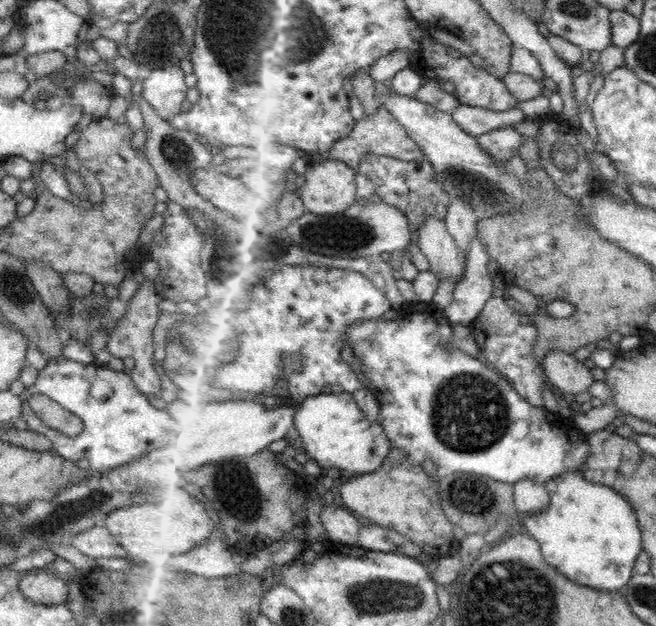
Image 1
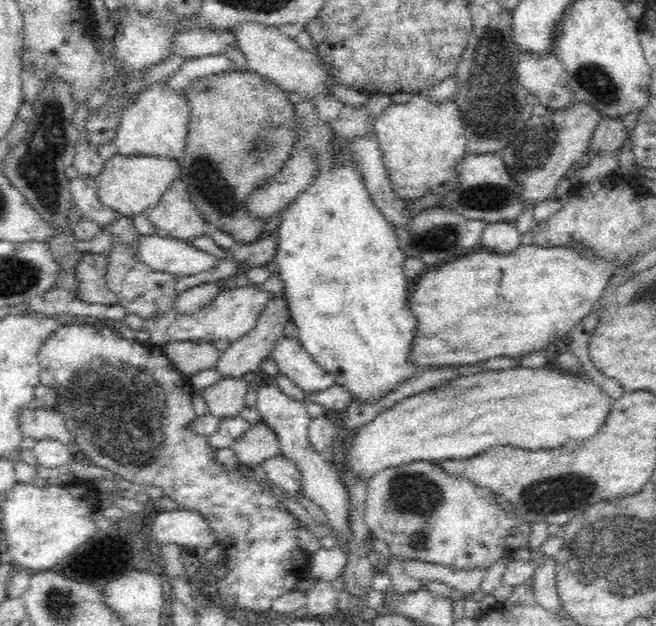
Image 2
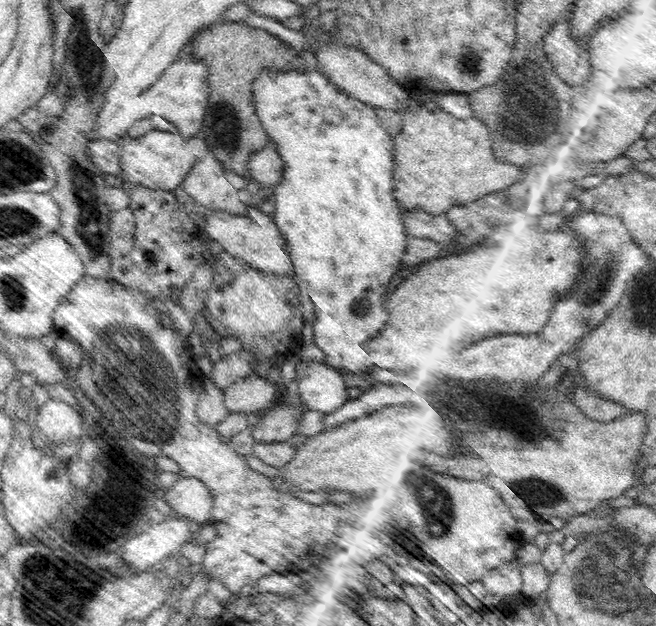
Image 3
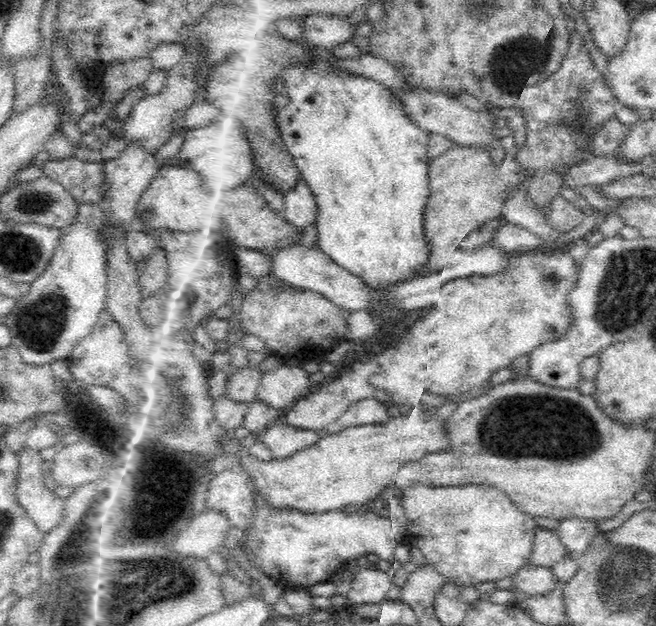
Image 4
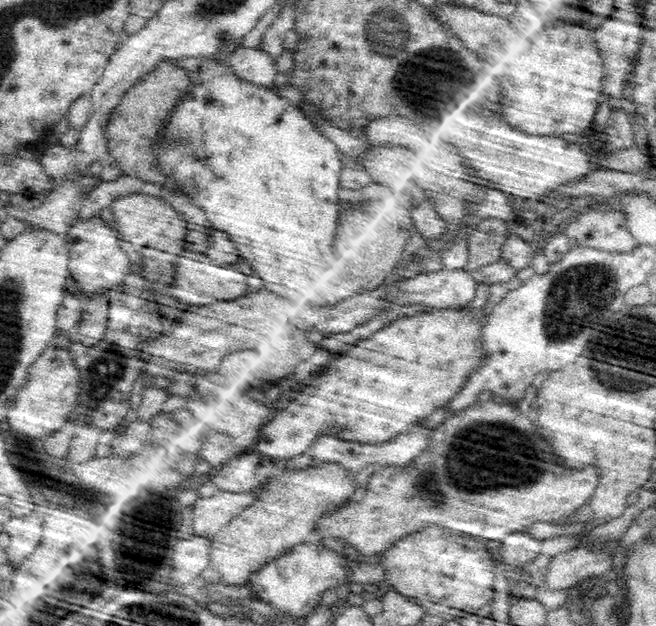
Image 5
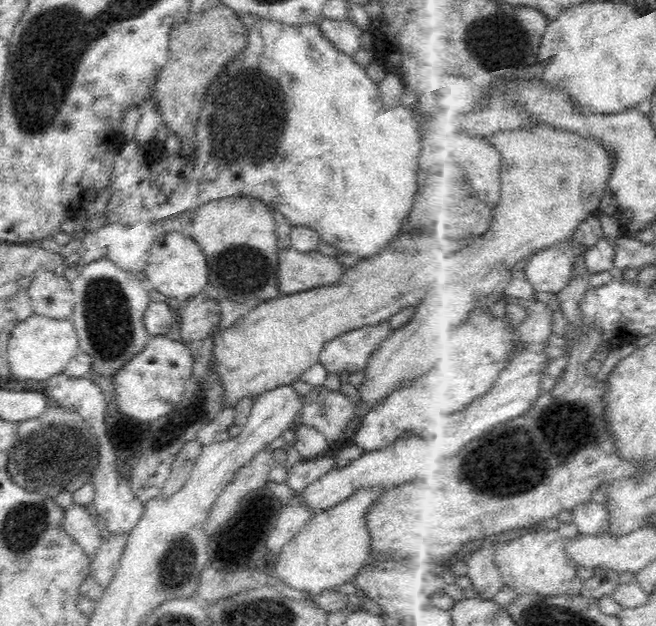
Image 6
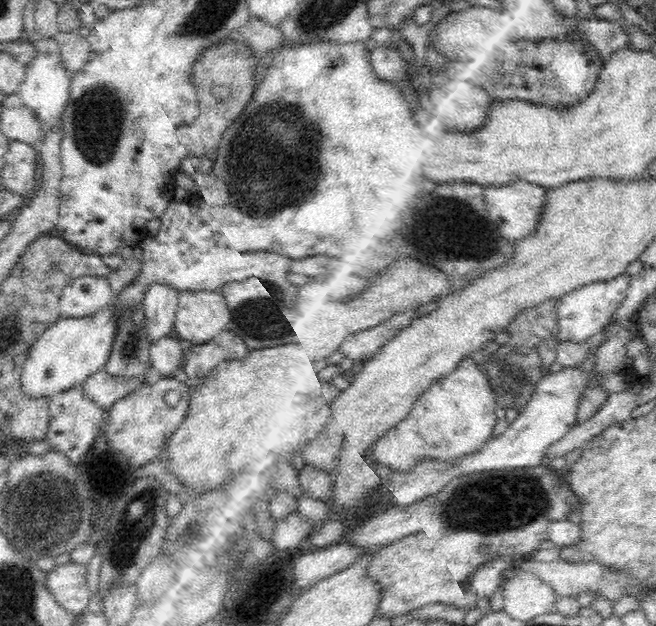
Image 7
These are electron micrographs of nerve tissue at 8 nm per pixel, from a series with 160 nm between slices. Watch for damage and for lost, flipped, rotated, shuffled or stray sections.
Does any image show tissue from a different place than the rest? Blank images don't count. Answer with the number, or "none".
1

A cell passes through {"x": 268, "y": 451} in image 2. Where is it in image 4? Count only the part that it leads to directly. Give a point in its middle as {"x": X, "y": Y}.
{"x": 454, "y": 340}

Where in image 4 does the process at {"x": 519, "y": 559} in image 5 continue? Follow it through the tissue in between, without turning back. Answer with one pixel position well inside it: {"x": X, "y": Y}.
{"x": 575, "y": 534}

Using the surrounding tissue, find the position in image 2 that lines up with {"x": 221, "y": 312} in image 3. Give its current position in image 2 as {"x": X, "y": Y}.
{"x": 210, "y": 335}

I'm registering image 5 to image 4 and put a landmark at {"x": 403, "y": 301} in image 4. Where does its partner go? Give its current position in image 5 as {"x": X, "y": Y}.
{"x": 347, "y": 320}

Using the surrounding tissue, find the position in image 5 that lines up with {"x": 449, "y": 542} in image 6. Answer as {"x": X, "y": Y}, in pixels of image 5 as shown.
{"x": 374, "y": 564}

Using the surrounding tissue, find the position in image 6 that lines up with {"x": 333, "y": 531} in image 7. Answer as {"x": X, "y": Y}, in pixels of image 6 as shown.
{"x": 321, "y": 485}

